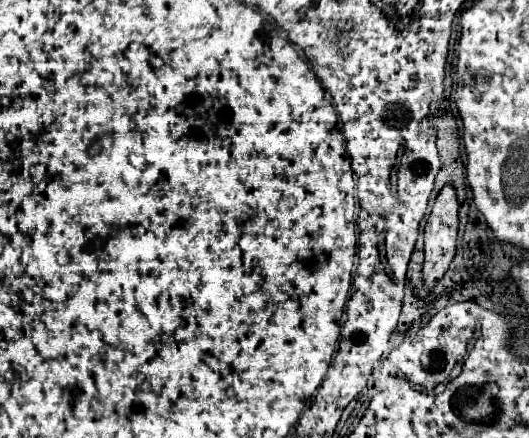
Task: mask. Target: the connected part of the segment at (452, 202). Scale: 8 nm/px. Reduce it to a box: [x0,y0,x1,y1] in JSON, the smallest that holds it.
[422,184,458,290]

